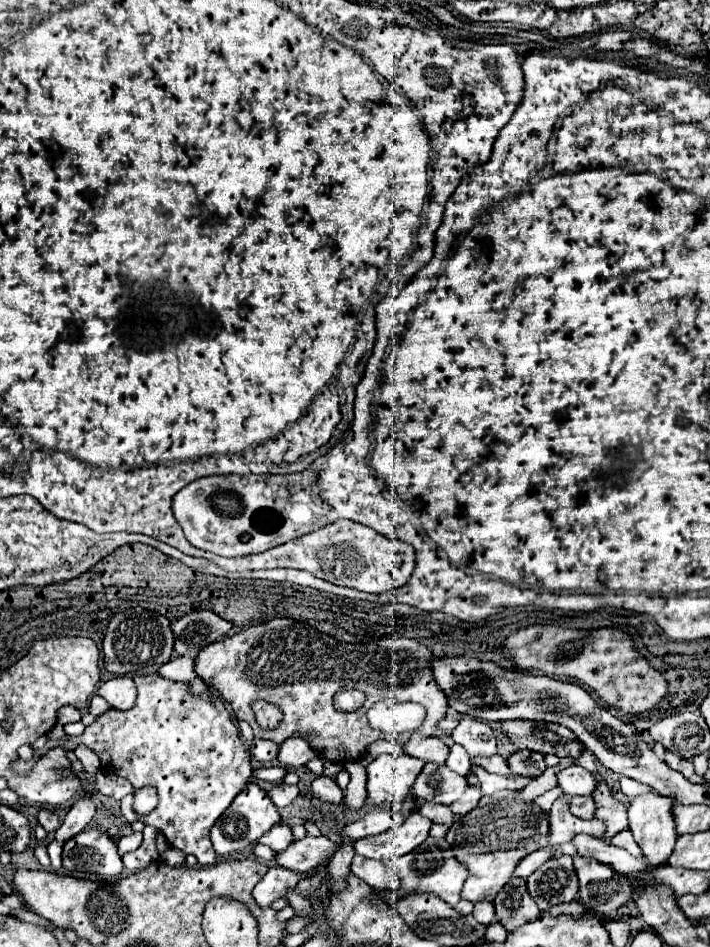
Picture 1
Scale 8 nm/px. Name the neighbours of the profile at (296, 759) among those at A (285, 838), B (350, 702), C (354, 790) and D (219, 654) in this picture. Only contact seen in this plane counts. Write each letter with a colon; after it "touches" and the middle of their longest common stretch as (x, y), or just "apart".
A: apart
B: apart
C: apart
D: touches (311, 747)

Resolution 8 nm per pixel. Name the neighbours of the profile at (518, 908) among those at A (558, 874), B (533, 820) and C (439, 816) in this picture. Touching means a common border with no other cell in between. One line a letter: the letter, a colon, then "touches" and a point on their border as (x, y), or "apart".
A: touches (531, 896)
B: touches (502, 888)
C: apart

